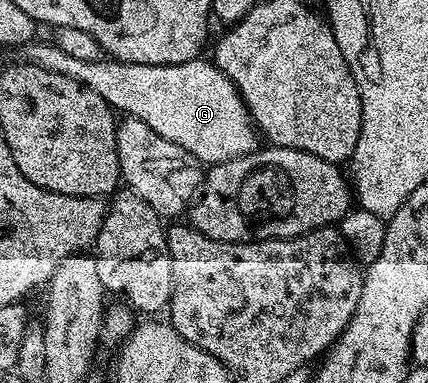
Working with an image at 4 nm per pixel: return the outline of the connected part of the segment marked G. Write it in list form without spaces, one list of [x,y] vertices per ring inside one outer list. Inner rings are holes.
[[[40,40],[26,45],[23,53],[24,61],[34,62],[39,68],[47,68],[47,72],[71,76],[71,80],[79,80],[91,88],[91,92],[99,92],[99,96],[103,96],[105,103],[112,106],[114,111],[143,120],[147,128],[155,128],[159,136],[179,144],[179,148],[191,152],[191,156],[203,164],[242,158],[244,154],[252,154],[258,149],[259,131],[253,125],[253,118],[241,94],[233,81],[204,57],[170,66],[116,60],[88,62],[67,56],[67,52],[63,52],[52,41]]]

